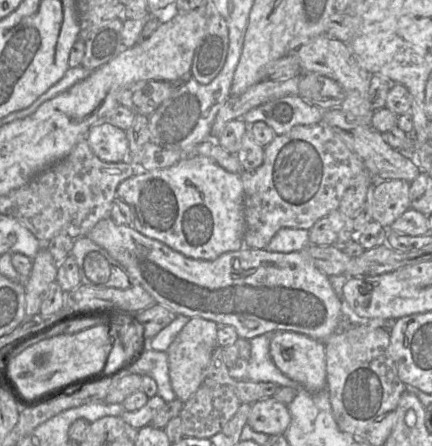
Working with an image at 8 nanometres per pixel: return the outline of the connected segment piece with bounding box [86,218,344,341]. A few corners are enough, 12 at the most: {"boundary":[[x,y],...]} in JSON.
{"boundary":[[100,220],[86,236],[176,315],[325,341],[344,303],[304,252],[186,257]]}

